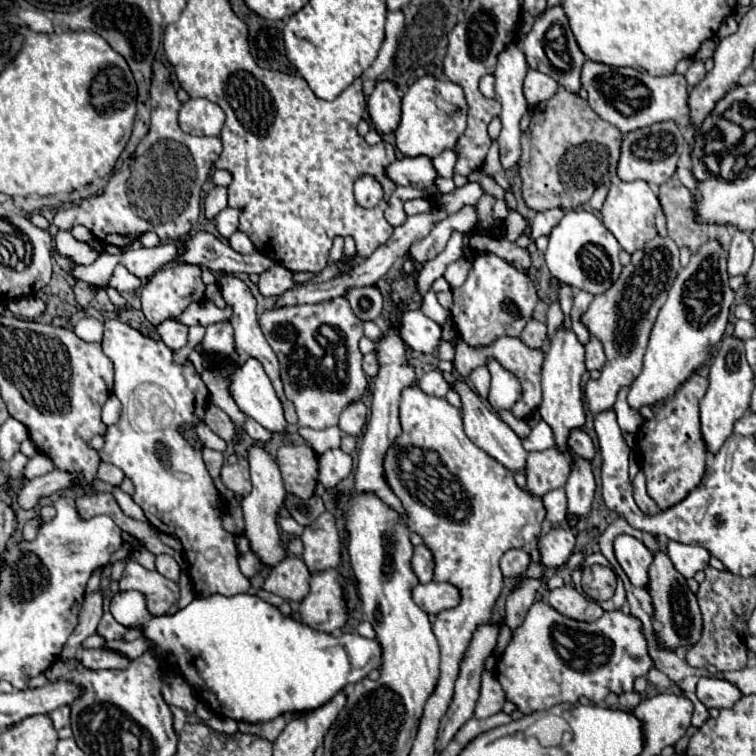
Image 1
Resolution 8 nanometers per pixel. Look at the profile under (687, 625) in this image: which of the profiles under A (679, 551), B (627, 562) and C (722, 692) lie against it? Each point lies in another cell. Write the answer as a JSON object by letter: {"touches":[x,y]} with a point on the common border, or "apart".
{"A":{"touches":[674,566]},"B":{"touches":[648,570]},"C":"apart"}

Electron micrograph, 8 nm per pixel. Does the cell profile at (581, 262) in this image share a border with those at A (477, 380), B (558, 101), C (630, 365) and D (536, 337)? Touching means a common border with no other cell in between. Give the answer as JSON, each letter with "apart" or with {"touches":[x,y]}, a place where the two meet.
{"A":"apart","B":{"touches":[574,209]},"C":{"touches":[612,284]},"D":"apart"}

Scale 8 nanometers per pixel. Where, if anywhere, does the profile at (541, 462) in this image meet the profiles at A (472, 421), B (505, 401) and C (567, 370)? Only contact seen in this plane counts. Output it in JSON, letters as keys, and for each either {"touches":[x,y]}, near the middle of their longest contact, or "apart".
{"A":{"touches":[526,463]},"B":"apart","C":{"touches":[560,448]}}

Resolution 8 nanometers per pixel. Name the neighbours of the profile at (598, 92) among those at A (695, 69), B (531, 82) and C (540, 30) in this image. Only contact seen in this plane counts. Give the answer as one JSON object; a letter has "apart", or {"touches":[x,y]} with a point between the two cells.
{"A":{"touches":[686,82]},"B":"apart","C":{"touches":[580,74]}}

